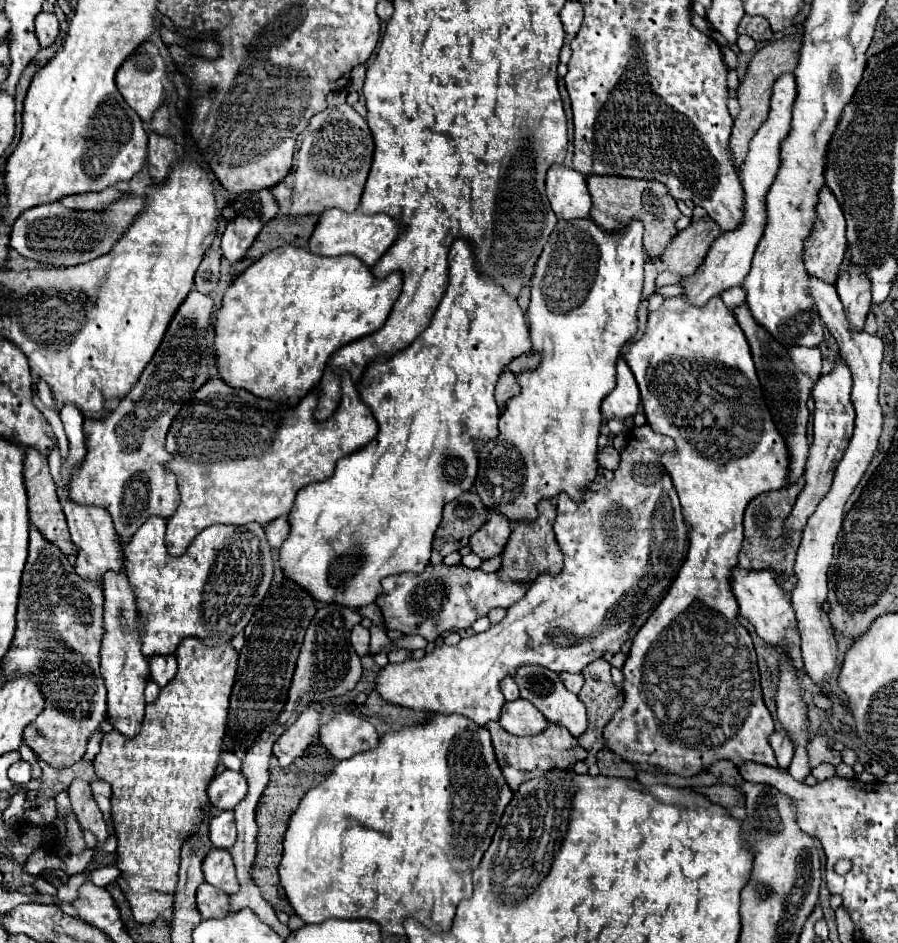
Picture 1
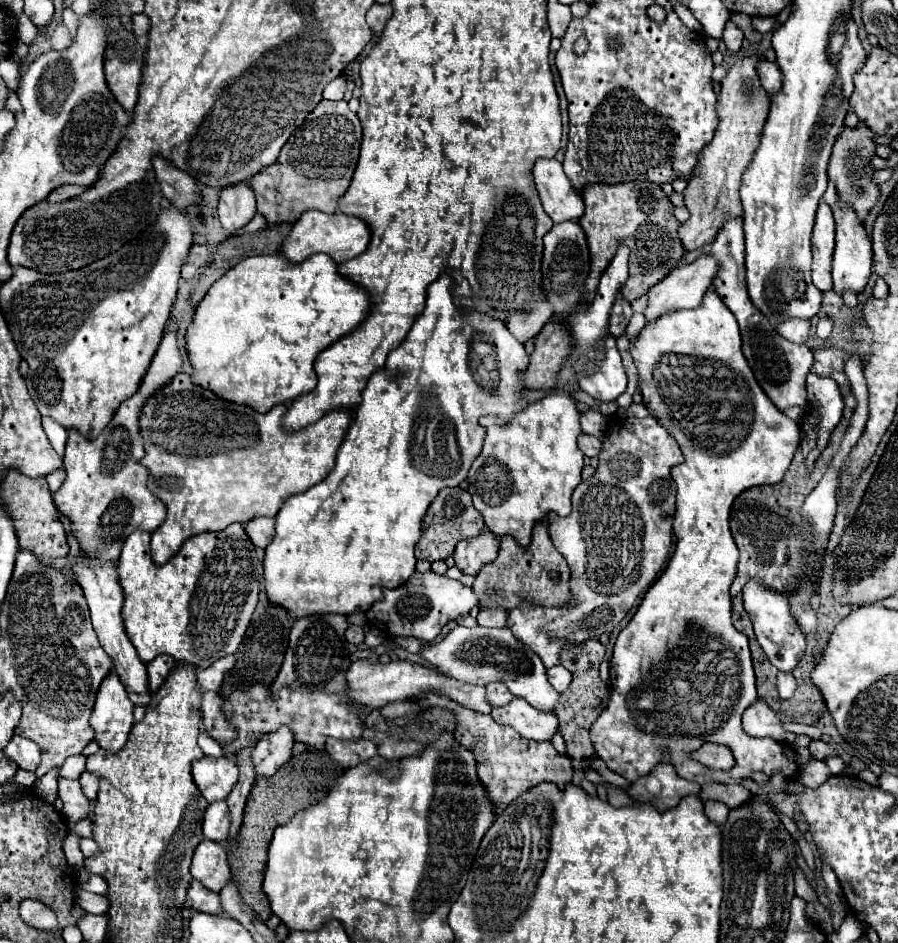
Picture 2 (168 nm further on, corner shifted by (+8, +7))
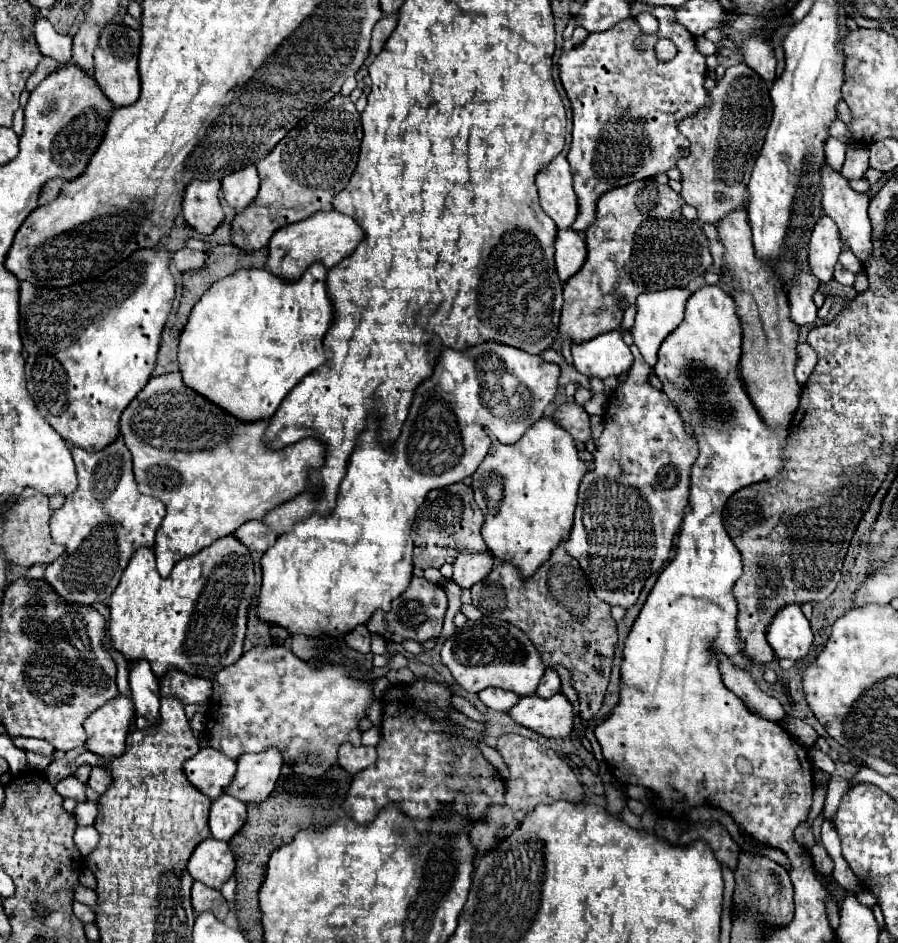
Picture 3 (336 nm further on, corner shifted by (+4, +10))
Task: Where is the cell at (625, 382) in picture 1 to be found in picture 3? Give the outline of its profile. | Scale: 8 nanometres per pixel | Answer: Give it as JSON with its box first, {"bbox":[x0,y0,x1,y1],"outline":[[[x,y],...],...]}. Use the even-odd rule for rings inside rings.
{"bbox":[571,330,633,380],"outline":[[[617,330],[599,334],[583,344],[573,344],[571,354],[573,364],[581,374],[599,380],[607,380],[611,376],[619,378],[629,372],[633,364],[631,350]]]}

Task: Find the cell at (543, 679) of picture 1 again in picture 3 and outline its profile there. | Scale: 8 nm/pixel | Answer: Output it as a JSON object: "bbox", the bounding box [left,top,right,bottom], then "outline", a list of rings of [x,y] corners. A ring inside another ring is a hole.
{"bbox":[441,616,545,696],"outline":[[[489,616],[477,622],[467,620],[463,628],[457,628],[443,644],[441,660],[451,670],[455,682],[467,692],[481,692],[483,688],[497,686],[517,696],[533,696],[545,674],[545,664],[529,636],[525,636],[521,628]]]}

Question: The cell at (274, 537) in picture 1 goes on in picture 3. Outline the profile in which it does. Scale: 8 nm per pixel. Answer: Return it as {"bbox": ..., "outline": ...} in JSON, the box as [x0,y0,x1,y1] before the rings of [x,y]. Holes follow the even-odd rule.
{"bbox":[235,520,277,552],"outline":[[[249,520],[247,524],[243,524],[241,528],[235,530],[235,536],[249,550],[259,550],[259,552],[265,552],[267,548],[271,548],[277,540],[275,532],[269,526],[265,526],[263,520]]]}

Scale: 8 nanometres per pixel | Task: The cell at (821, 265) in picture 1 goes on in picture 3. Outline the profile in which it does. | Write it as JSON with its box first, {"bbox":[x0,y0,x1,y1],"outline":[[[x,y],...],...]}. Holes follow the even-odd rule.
{"bbox":[809,216,841,282],"outline":[[[823,216],[815,228],[809,242],[809,266],[819,282],[829,282],[833,278],[833,268],[841,254],[841,238],[835,222]]]}

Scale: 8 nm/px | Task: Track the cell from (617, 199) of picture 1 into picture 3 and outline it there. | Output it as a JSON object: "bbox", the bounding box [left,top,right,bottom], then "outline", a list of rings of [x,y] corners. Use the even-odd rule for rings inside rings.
{"bbox":[553,178,713,352],"outline":[[[655,178],[631,182],[605,192],[597,202],[597,218],[585,230],[587,262],[563,284],[563,308],[553,350],[561,352],[563,340],[583,344],[597,334],[617,330],[627,306],[643,292],[689,286],[713,264],[709,240],[695,222],[681,216],[683,198]]]}

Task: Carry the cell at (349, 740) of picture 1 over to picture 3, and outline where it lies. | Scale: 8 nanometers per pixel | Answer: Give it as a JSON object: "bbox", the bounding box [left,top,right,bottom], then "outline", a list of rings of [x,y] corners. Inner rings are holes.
{"bbox":[339,742,377,774],"outline":[[[349,742],[341,744],[339,748],[339,766],[345,768],[347,772],[355,774],[365,768],[369,768],[377,760],[377,750],[375,746],[353,746]]]}

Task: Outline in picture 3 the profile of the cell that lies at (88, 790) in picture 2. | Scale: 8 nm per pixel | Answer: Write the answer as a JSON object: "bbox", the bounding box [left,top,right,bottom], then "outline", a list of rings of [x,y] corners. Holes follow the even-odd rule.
{"bbox":[87,768,111,794],"outline":[[[93,768],[87,784],[89,784],[97,794],[103,794],[103,792],[107,790],[107,786],[111,784],[111,774],[109,774],[109,770],[105,770],[105,768]]]}

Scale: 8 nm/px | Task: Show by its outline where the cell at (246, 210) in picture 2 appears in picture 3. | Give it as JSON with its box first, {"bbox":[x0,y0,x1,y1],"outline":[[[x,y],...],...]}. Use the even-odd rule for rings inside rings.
{"bbox":[221,164,259,212],"outline":[[[251,164],[239,172],[233,172],[231,176],[225,176],[221,180],[221,190],[223,190],[225,202],[235,212],[243,212],[257,198],[257,192],[259,192],[259,176],[255,166]]]}

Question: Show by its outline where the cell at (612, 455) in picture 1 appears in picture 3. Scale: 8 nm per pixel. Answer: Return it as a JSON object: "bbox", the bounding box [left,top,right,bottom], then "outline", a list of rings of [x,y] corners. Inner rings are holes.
{"bbox":[555,402,591,442],"outline":[[[575,402],[559,406],[555,412],[555,420],[569,430],[569,434],[579,440],[579,442],[589,442],[591,440],[591,424],[589,424],[589,414],[577,406]]]}

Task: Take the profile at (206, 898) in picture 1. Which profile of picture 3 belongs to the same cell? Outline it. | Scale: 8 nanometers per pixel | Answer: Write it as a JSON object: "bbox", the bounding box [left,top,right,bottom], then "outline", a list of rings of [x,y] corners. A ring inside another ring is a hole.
{"bbox":[191,882,229,920],"outline":[[[193,882],[191,900],[193,900],[193,908],[197,912],[213,912],[219,920],[225,920],[225,916],[229,912],[223,894],[215,888],[201,884],[201,882]]]}

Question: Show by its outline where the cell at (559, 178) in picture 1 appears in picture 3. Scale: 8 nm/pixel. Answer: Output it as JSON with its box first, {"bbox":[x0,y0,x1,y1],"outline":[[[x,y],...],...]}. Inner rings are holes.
{"bbox":[535,154,579,228],"outline":[[[563,154],[551,160],[537,178],[535,184],[539,188],[541,208],[555,220],[557,228],[569,228],[579,212],[577,196],[571,186],[571,168]]]}

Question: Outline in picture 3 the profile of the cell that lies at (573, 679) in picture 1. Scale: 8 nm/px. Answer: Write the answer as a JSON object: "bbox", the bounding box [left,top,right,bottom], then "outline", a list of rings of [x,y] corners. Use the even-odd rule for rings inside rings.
{"bbox":[537,668,561,698],"outline":[[[547,668],[545,670],[545,676],[537,688],[537,696],[541,698],[551,698],[553,694],[557,694],[561,690],[561,680],[559,680],[559,674],[553,670],[553,668]]]}

